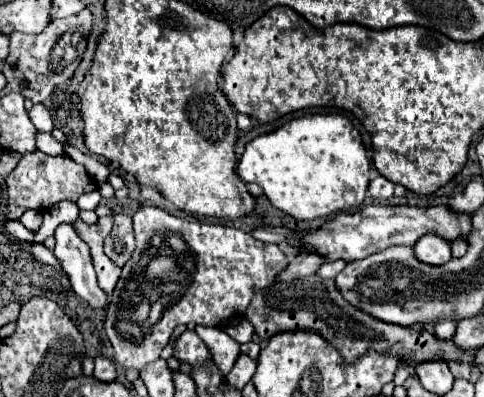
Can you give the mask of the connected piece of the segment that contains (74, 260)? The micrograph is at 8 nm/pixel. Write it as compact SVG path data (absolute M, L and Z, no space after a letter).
M71 224L57 226L55 238L55 256L61 260L65 272L69 274L71 288L75 290L75 294L81 296L93 310L107 310L109 300L97 284L89 246L77 236L77 232L73 232Z

